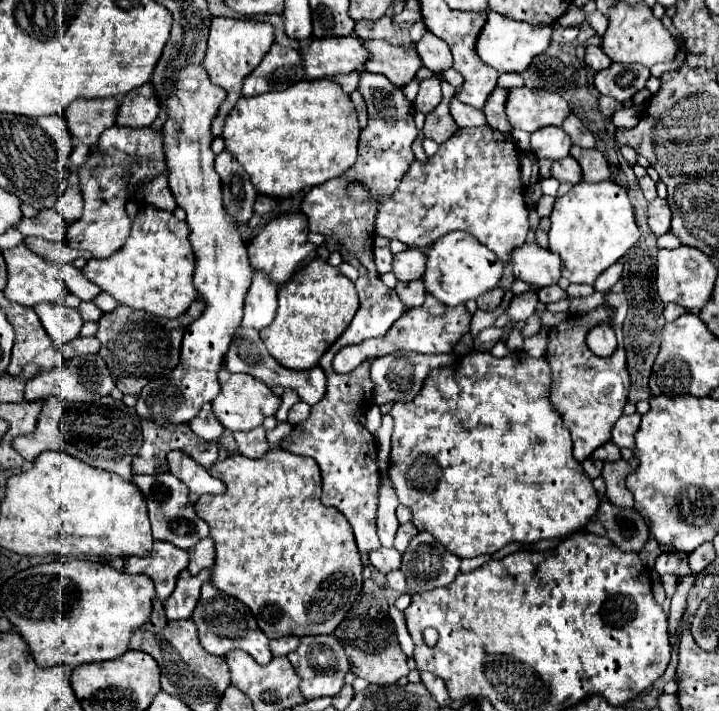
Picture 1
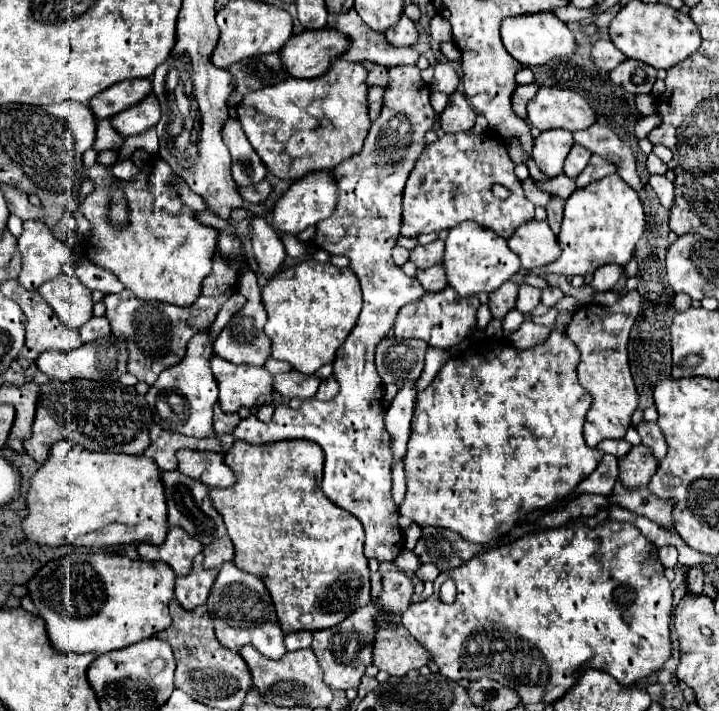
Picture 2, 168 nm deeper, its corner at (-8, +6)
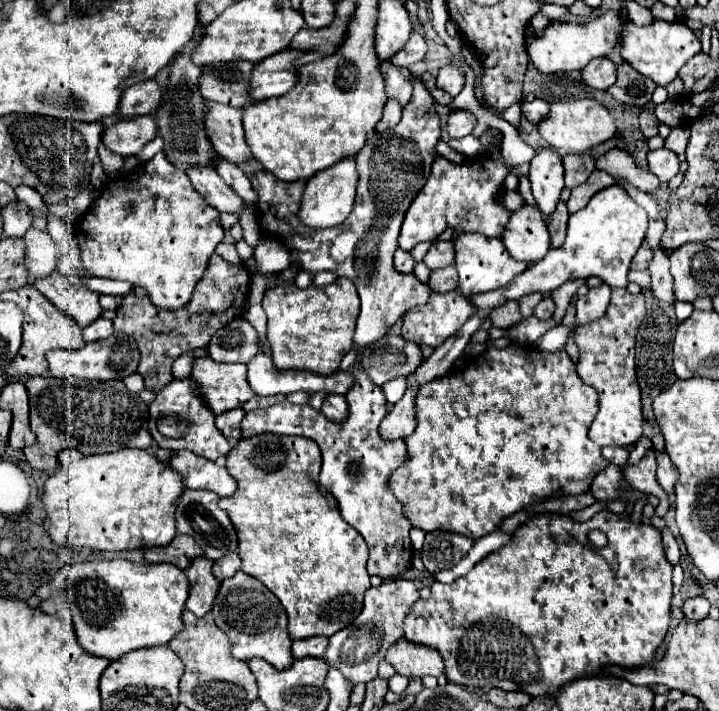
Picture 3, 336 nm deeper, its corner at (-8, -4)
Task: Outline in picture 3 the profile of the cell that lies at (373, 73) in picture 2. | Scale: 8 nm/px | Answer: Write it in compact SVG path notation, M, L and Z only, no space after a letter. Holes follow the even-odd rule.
M380 62L380 72L386 82L386 96L398 100L402 106L410 100L412 84L410 84L410 72L400 66L392 66L390 62Z

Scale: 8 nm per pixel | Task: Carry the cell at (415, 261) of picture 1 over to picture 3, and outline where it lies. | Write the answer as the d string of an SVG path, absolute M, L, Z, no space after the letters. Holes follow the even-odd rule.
M452 240L434 242L432 248L428 250L428 254L424 256L424 264L430 270L438 270L438 268L446 268L446 266L454 264L454 244L452 244Z

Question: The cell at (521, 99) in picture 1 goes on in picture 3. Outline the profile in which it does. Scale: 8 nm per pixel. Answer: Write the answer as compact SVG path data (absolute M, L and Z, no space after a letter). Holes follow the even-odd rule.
M574 100L568 104L554 102L550 104L550 114L538 124L540 136L548 142L550 148L570 152L570 154L582 154L590 148L596 148L604 144L606 140L614 138L616 124L610 116L610 112L596 100Z

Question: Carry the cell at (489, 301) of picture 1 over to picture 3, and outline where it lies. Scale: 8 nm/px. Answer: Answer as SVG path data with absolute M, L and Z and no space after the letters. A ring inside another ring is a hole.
M508 300L502 306L496 306L490 314L490 320L496 328L512 328L514 324L518 324L522 320L520 310L518 310L518 302L516 300Z

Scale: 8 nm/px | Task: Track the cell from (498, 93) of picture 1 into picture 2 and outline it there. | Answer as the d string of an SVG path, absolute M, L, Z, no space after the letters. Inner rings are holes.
M526 84L526 86L518 86L514 90L512 104L514 104L516 116L520 116L520 118L526 116L526 104L536 96L536 92L538 92L538 84Z

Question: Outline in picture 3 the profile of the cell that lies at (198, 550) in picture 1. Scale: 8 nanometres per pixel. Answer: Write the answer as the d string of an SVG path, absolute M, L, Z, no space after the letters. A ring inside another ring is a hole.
M230 552L230 554L222 556L222 558L216 560L214 566L212 566L212 572L214 572L214 576L216 576L218 580L230 578L230 576L234 576L238 570L240 570L240 558L238 558L236 552Z

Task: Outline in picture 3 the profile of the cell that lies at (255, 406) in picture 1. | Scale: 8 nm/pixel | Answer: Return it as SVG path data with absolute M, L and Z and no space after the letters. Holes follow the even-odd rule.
M198 358L194 362L192 378L196 380L204 402L218 416L254 398L254 390L246 382L244 364L218 364L212 358Z

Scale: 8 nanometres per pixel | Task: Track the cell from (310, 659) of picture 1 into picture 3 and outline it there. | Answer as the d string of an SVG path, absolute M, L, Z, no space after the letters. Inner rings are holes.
M404 578L382 582L376 588L368 588L366 598L364 598L364 608L358 616L358 622L350 624L344 630L340 630L338 634L330 636L330 646L326 646L324 662L328 666L334 666L336 670L340 670L344 674L344 678L352 684L374 680L378 674L378 664L380 664L380 660L384 660L386 650L398 638L404 636L402 634L404 618L410 612L410 606L414 606L414 602L418 602L418 598L420 598L420 594L418 594L416 584L412 580L404 580Z

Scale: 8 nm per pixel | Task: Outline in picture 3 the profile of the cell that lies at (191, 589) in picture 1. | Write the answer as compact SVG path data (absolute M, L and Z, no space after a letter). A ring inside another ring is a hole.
M204 556L194 558L192 564L184 570L184 574L190 582L190 596L186 600L186 608L200 618L210 612L216 592L220 588L220 580L216 580L212 574L212 560Z

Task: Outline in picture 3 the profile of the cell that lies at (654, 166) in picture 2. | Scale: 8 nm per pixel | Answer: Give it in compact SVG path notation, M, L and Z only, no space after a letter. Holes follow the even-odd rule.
M666 148L648 152L648 166L650 172L656 174L662 182L672 180L678 174L678 156Z

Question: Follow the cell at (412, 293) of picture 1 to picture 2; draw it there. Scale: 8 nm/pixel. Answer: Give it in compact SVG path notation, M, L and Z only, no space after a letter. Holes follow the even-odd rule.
M442 264L430 266L430 268L426 268L426 270L418 270L416 278L420 280L420 284L424 286L426 292L440 292L442 288L448 286L446 272L444 272L444 266L442 266Z

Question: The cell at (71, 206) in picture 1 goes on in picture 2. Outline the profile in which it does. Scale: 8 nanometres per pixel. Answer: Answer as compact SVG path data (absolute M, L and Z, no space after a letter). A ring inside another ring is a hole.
M162 158L144 166L132 182L116 179L102 164L92 166L88 176L96 184L94 192L88 194L80 206L80 212L92 225L90 237L83 243L88 260L110 270L142 300L162 300L176 306L194 304L202 290L202 280L212 268L218 230L200 224L194 218L194 212L182 204L180 194L174 188L174 182L178 182L180 176ZM115 180L126 196L128 208L128 220L122 224L108 218L110 190Z

